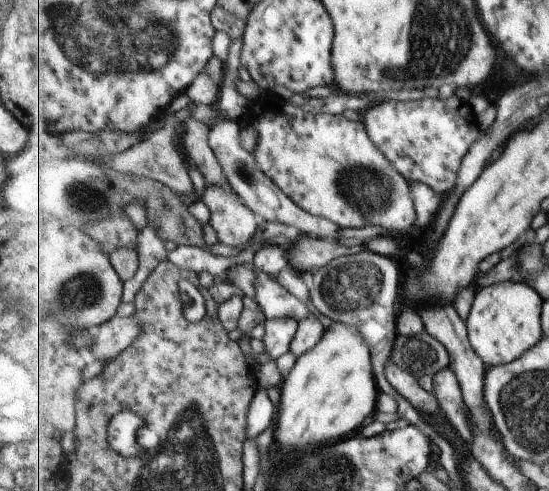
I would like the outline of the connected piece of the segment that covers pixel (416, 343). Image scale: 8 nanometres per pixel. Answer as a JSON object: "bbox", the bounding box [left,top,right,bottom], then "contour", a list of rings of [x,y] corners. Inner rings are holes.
{"bbox":[391,331,451,377],"contour":[[[428,331],[413,336],[398,335],[391,358],[400,369],[407,369],[417,377],[435,376],[451,362],[449,351]]]}

